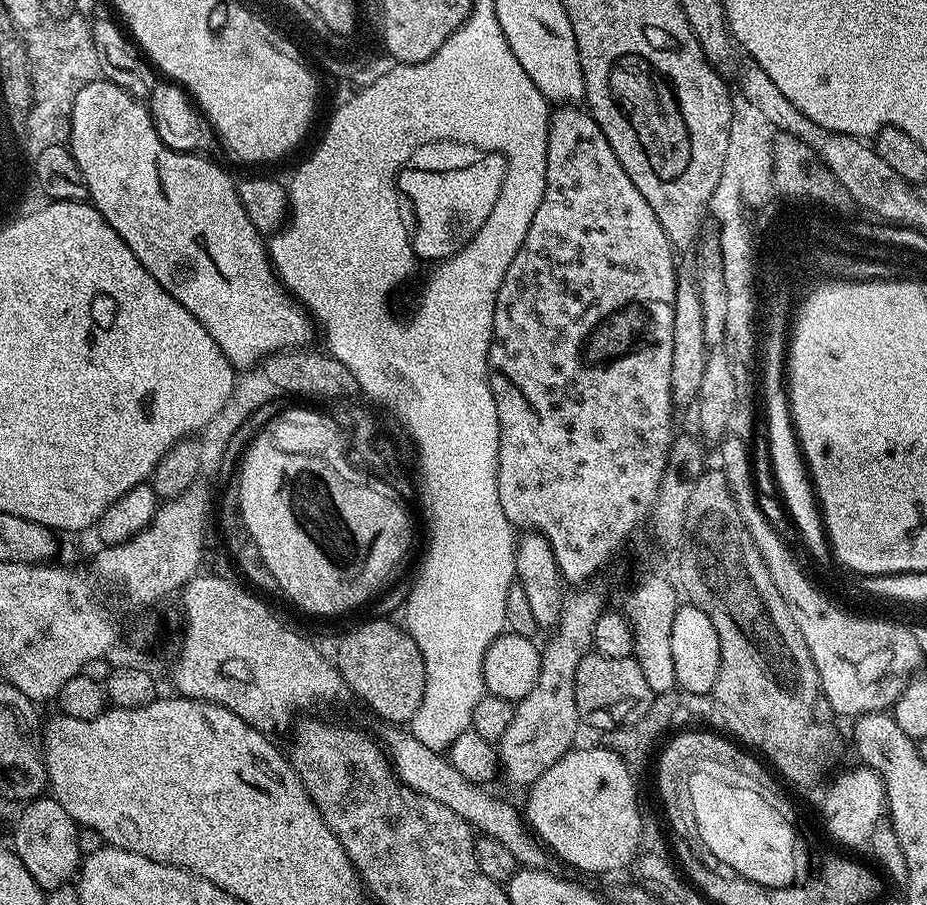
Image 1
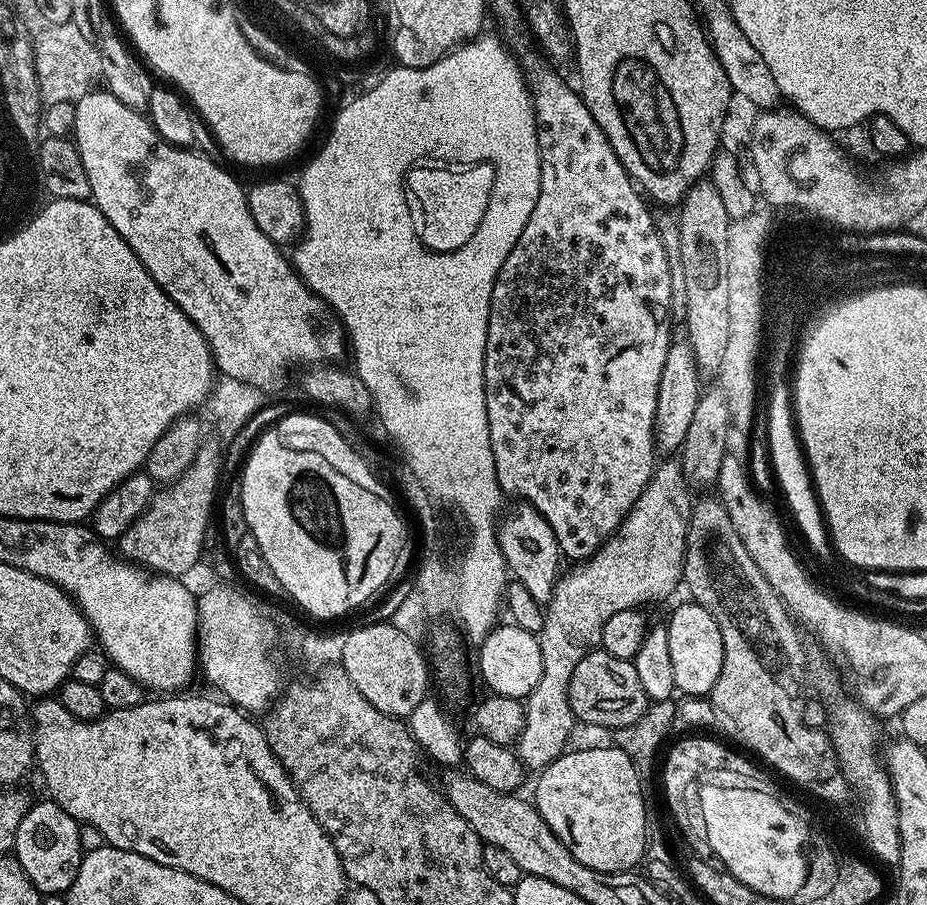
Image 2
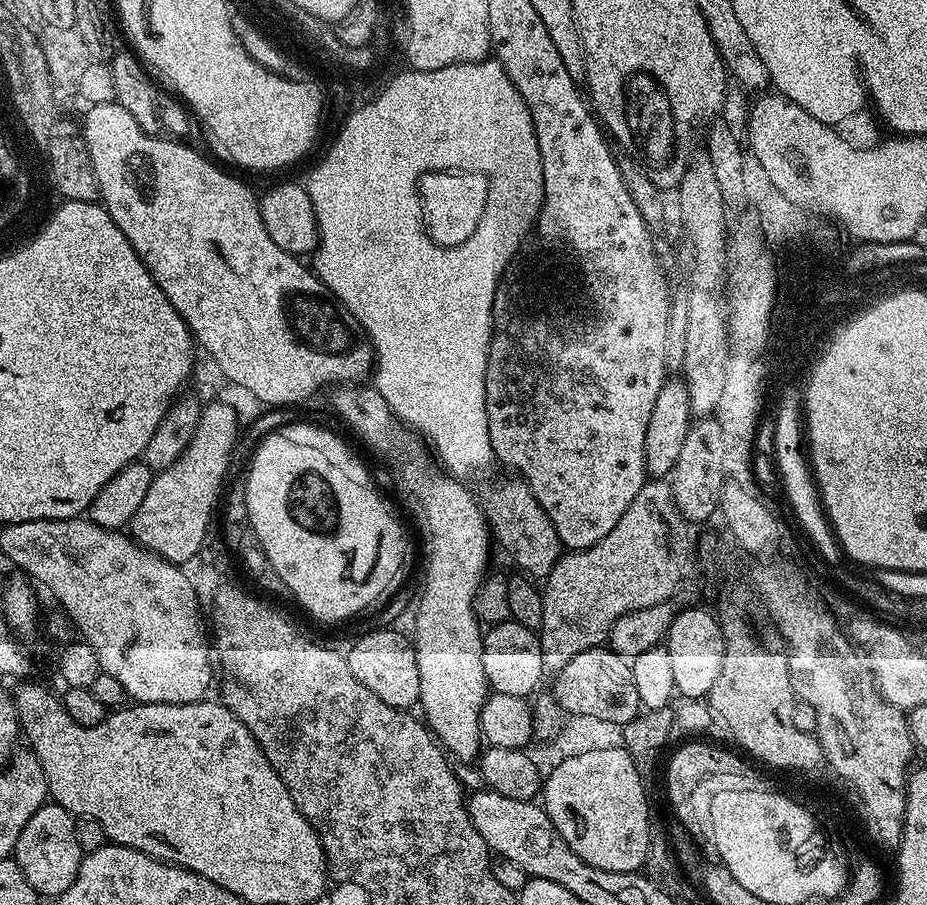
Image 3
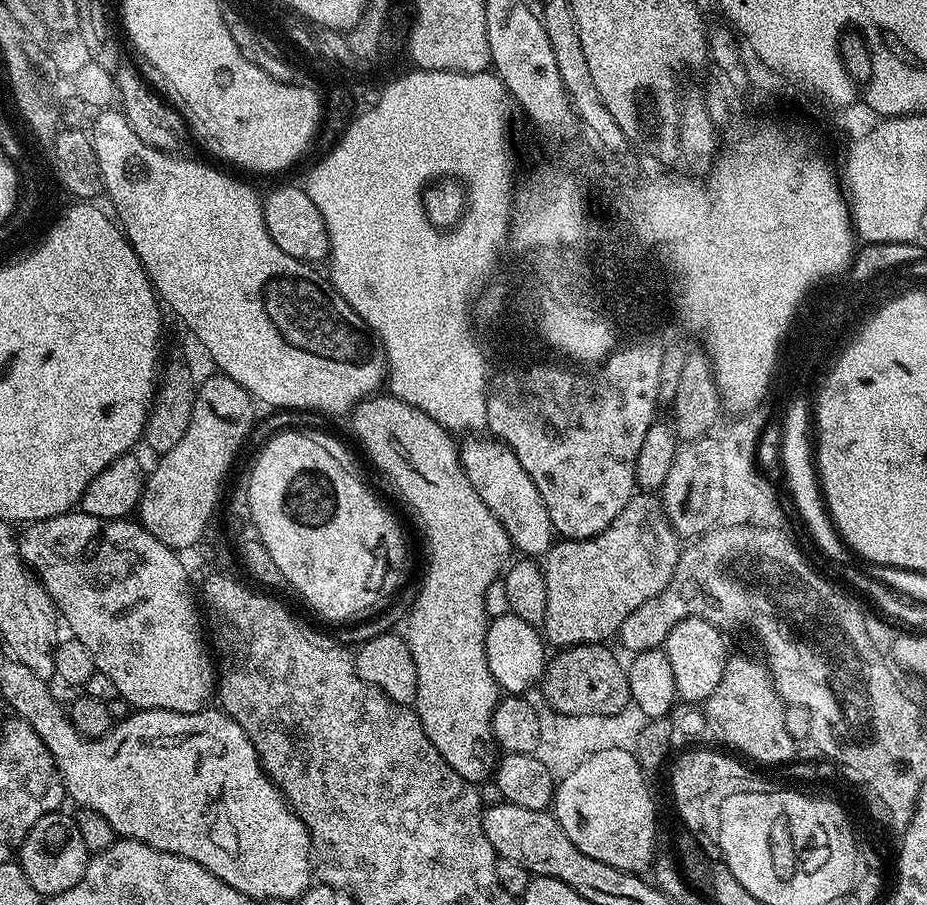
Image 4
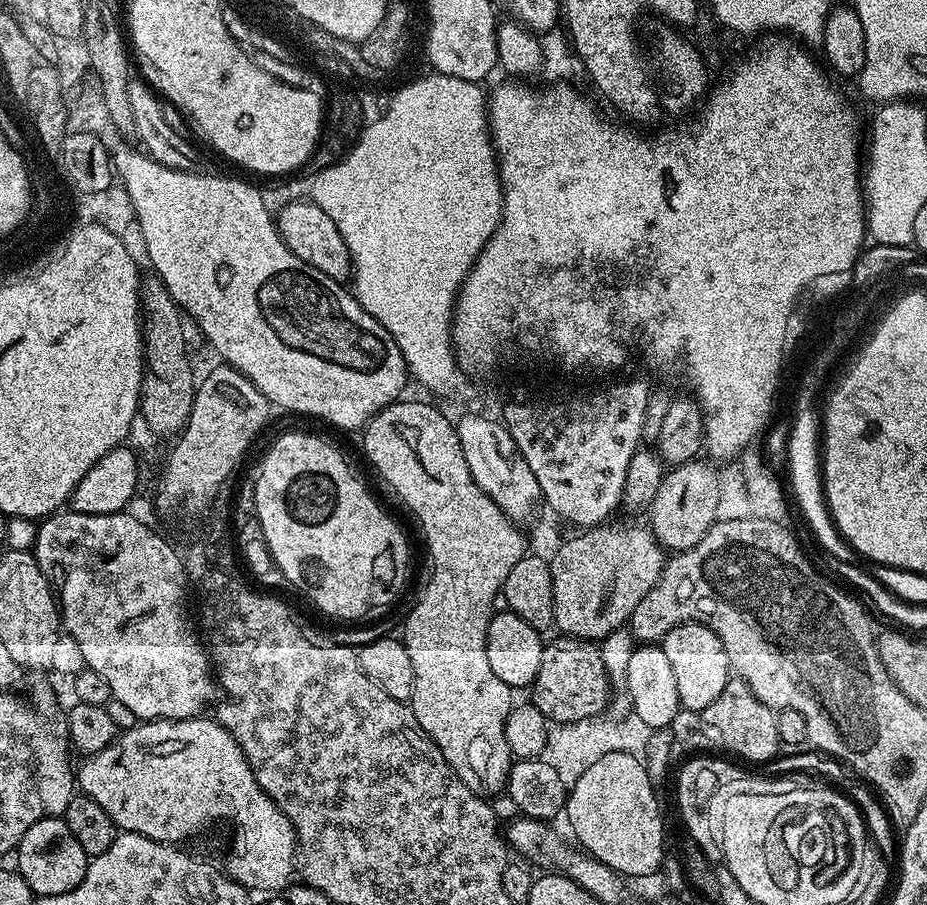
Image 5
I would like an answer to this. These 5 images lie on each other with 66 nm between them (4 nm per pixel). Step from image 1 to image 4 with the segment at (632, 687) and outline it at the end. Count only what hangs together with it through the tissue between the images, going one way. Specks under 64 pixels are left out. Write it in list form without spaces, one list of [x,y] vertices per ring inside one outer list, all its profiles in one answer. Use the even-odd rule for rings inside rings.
[[[603,643],[575,644],[573,648],[561,648],[556,657],[547,661],[542,677],[542,689],[548,699],[547,707],[562,715],[618,715],[632,699],[628,685],[628,673],[625,665]]]

